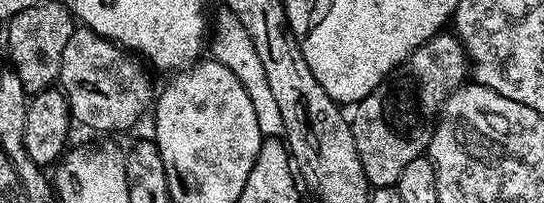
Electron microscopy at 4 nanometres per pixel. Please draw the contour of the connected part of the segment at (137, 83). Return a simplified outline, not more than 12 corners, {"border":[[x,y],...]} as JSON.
{"border":[[81,25],[59,87],[93,131],[129,131],[155,99],[136,54]]}

